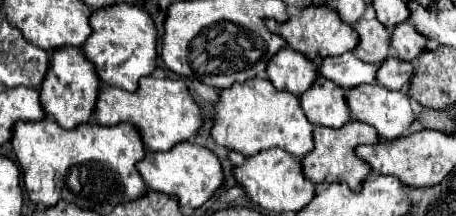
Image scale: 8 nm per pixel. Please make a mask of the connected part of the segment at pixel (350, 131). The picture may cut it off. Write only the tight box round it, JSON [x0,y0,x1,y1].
[301,120,379,190]

